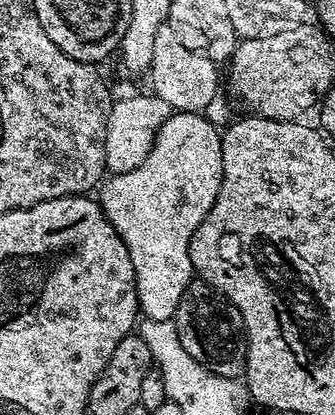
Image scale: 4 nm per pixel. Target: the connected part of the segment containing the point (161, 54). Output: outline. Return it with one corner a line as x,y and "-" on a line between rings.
168,26
160,28
153,43
153,57
148,79
153,95
159,96
175,112
201,112
218,96
218,68
213,60
204,58
204,54
196,54
196,50
188,50
188,46
180,43
180,38
172,34

